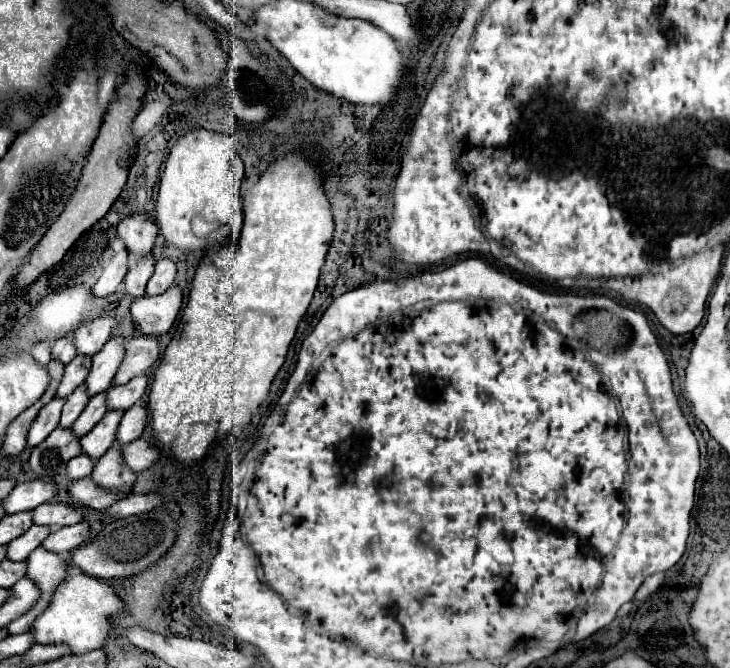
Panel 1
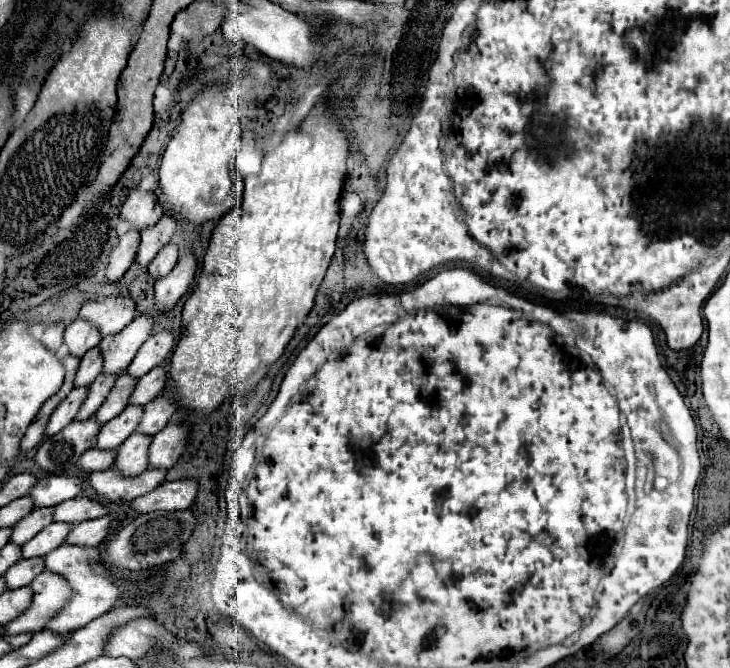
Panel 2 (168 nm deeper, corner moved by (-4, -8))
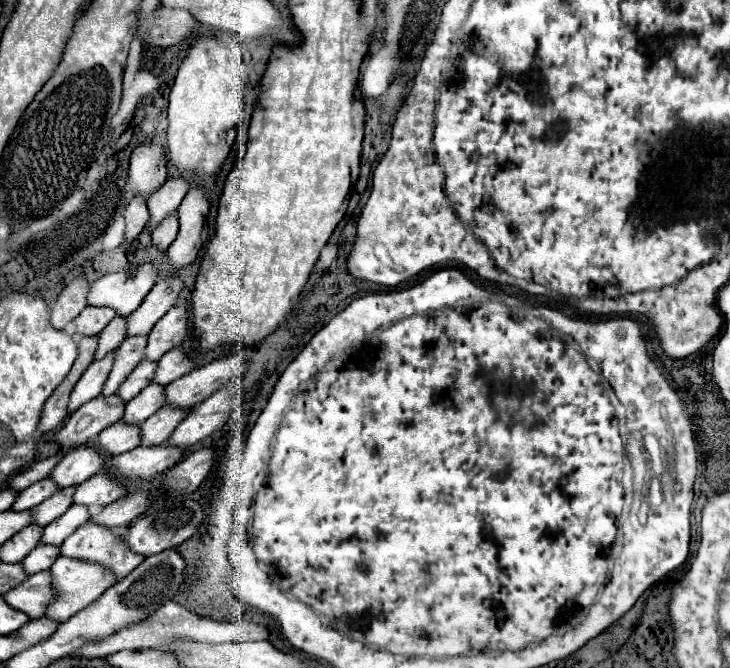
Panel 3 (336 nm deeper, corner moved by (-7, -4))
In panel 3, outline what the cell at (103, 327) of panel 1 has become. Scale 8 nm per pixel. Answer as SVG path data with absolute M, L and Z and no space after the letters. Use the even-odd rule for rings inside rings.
M140 265L134 275L130 271L110 273L94 281L88 291L88 305L110 307L116 315L134 313L158 279L154 265Z

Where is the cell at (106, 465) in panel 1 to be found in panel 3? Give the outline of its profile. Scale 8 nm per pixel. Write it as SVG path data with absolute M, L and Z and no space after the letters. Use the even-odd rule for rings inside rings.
M162 407L152 417L148 417L140 425L140 445L142 447L156 447L166 441L166 437L176 429L176 425L188 415L188 411Z

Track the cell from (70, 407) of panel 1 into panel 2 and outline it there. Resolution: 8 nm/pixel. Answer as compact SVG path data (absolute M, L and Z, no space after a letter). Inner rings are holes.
M101 373L101 375L91 383L89 395L87 395L87 399L85 399L81 411L79 411L79 415L77 415L75 419L83 419L83 421L85 421L85 419L93 417L93 415L97 413L97 409L103 405L103 401L107 399L107 395L109 395L111 387L115 385L115 379L117 379L117 377L119 377L119 373Z

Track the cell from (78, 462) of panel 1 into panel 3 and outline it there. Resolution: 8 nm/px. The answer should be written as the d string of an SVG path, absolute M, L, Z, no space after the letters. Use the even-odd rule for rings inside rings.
M124 423L110 425L110 429L104 429L96 439L96 447L104 455L120 455L132 451L138 445L140 445L140 429L136 425Z

